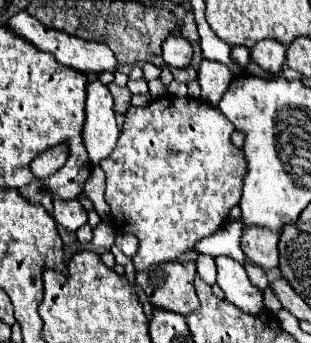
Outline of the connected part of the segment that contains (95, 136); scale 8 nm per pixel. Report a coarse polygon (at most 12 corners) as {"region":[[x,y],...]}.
{"region":[[87,85],[83,145],[93,165],[109,157],[119,127],[111,91]]}

